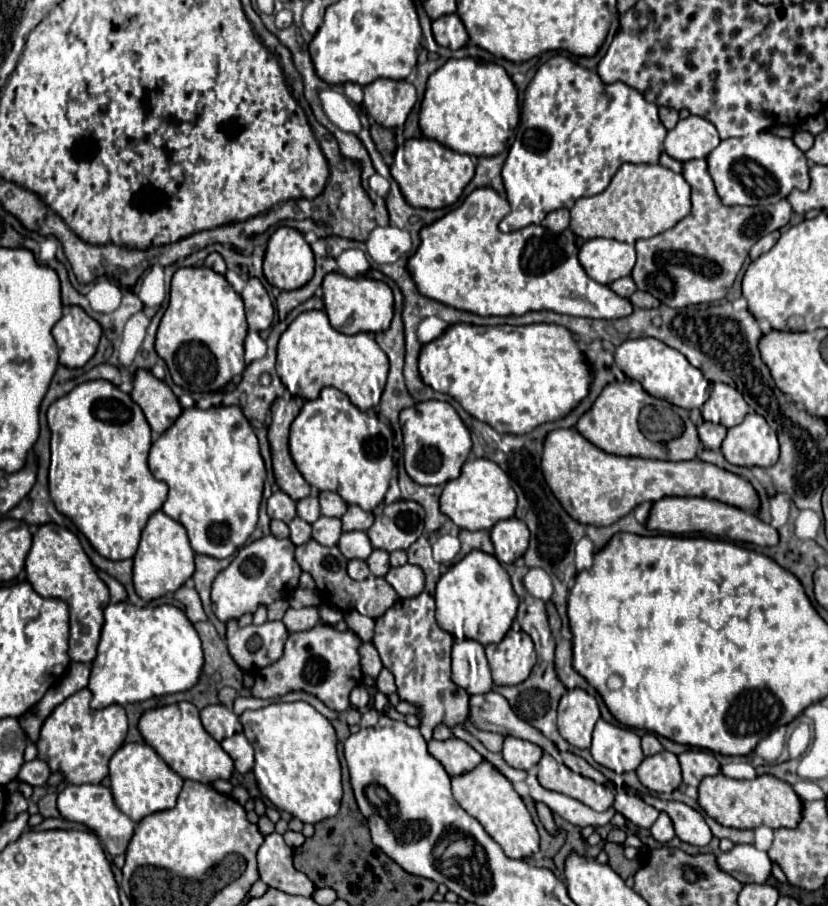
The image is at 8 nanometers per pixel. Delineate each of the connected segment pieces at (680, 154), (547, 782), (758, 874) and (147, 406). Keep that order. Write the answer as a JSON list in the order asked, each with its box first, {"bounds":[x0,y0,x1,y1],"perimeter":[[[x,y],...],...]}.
[{"bounds":[666,116,720,162],"perimeter":[[[688,116],[678,120],[666,136],[666,154],[674,160],[688,162],[694,158],[706,158],[720,144],[720,136],[712,122],[700,116]]]},{"bounds":[538,754,615,812],"perimeter":[[[544,754],[538,762],[538,782],[552,792],[560,792],[574,800],[580,800],[582,804],[598,812],[608,810],[614,802],[615,791],[612,788],[596,784],[594,780],[572,772],[550,754]]]},{"bounds":[718,844,772,884],"perimeter":[[[736,844],[730,852],[718,854],[718,864],[742,884],[766,884],[772,868],[768,854],[752,844]]]},{"bounds":[132,370,182,436],"perimeter":[[[136,370],[132,382],[132,400],[142,408],[154,436],[160,436],[180,416],[182,406],[174,392],[148,370]]]}]

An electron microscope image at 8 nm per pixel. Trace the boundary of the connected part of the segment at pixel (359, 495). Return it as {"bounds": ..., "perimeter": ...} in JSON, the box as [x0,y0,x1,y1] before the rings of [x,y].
{"bounds":[290,386,394,510],"perimeter":[[[330,386],[324,388],[316,400],[308,400],[302,406],[300,414],[296,416],[290,428],[290,454],[310,486],[318,490],[338,492],[342,500],[346,500],[346,504],[356,504],[362,510],[374,510],[384,500],[384,494],[388,490],[388,480],[394,468],[392,440],[394,440],[392,428],[386,422],[382,422],[374,410],[365,412],[358,410],[344,392]]]}

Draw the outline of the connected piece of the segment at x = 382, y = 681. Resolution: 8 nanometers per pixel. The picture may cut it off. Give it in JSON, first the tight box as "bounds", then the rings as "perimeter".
{"bounds":[368,668,396,694],"perimeter":[[[382,668],[382,670],[380,670],[378,680],[376,680],[376,690],[370,690],[370,688],[368,688],[368,692],[370,692],[370,694],[374,694],[374,692],[384,692],[384,694],[392,694],[392,692],[396,692],[394,676],[390,674],[388,668]]]}

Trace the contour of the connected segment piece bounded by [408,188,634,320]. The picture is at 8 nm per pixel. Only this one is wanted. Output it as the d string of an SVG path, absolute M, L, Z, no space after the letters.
M476 188L464 202L440 220L420 230L420 246L408 260L408 270L420 294L446 306L468 310L478 316L522 316L530 310L552 310L558 314L618 320L634 312L628 298L620 298L610 286L592 280L578 260L578 248L564 234L554 234L544 226L526 226L516 232L500 232L498 222L506 216L506 198L494 188Z

